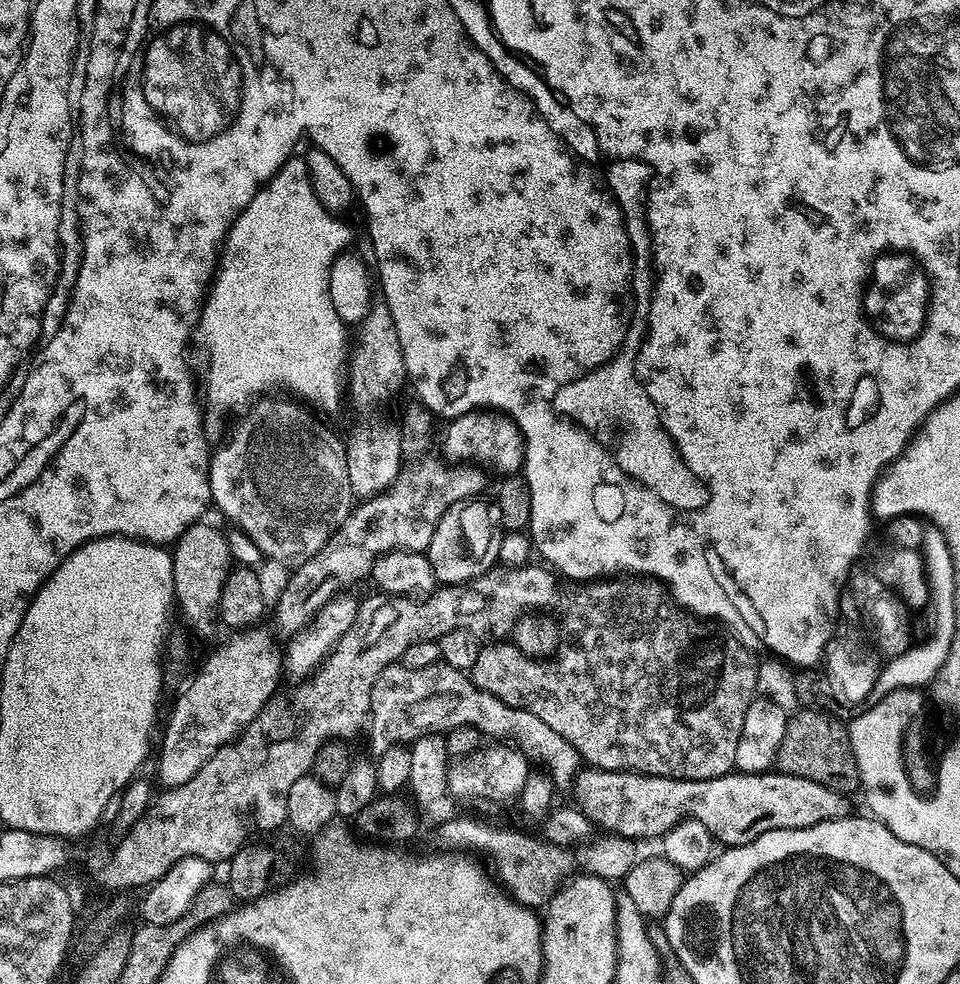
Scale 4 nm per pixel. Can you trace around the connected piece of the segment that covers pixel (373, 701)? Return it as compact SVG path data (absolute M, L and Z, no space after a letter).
M399 662L386 666L374 682L374 690L370 694L370 706L372 707L370 727L367 729L366 737L368 736L376 754L386 752L396 745L411 745L413 741L426 735L445 734L458 727L480 728L483 724L480 720L484 720L483 727L485 729L488 727L492 731L493 741L507 742L518 748L519 752L526 756L533 765L541 764L539 767L547 773L557 789L571 789L582 768L580 755L576 753L574 746L570 746L570 742L566 742L562 734L550 730L550 726L542 722L542 718L521 708L506 706L506 702L502 702L494 694L486 694L486 690L474 686L468 672L460 672L454 666L443 662L431 664L422 670L410 670Z

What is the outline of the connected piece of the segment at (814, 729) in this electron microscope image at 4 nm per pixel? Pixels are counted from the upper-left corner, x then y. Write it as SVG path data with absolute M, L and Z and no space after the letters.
M800 712L791 717L776 759L779 771L810 778L836 792L852 794L860 788L860 771L850 746L845 721L828 720L824 712Z

